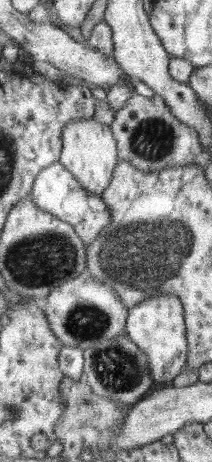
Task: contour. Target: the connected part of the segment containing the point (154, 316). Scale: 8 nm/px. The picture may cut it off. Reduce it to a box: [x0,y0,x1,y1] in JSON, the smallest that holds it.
[126,295,188,386]

